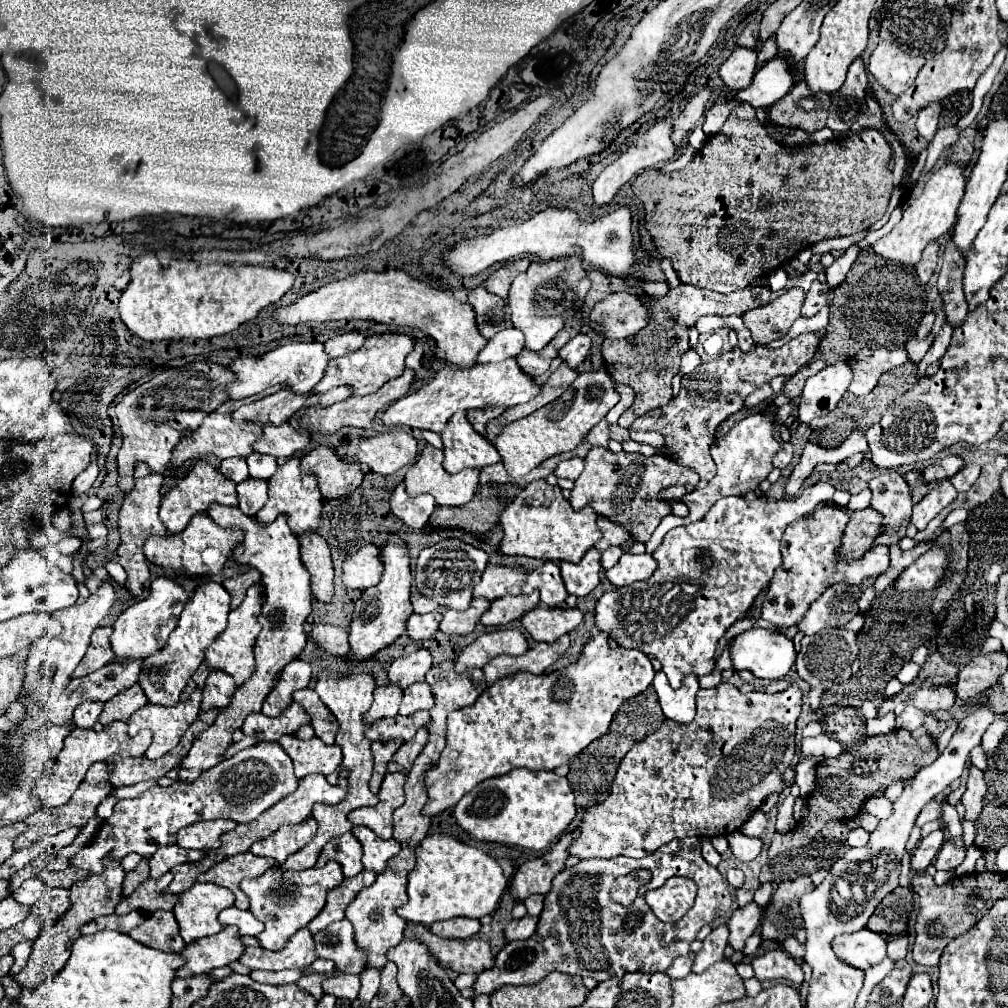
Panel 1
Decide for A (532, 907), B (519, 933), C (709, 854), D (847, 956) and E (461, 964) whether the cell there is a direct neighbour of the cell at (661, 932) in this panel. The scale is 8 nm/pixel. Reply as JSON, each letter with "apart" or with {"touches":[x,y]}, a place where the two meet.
{"A":{"touches":[542,905]},"B":{"touches":[527,937]},"C":{"touches":[704,857]},"D":"apart","E":{"touches":[488,969]}}

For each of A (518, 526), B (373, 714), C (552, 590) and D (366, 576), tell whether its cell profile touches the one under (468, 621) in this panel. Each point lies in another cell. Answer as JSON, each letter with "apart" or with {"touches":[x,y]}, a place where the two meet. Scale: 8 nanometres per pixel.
{"A":"apart","B":"apart","C":"apart","D":"apart"}

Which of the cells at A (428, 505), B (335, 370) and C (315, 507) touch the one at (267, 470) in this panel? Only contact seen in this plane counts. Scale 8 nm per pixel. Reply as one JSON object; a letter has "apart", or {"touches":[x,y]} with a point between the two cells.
{"A":"apart","B":"apart","C":{"touches":[274,473]}}

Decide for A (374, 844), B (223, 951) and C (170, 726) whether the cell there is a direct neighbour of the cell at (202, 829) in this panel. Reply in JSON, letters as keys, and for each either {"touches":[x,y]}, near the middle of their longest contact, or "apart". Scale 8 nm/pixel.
{"A":"apart","B":"apart","C":"apart"}

